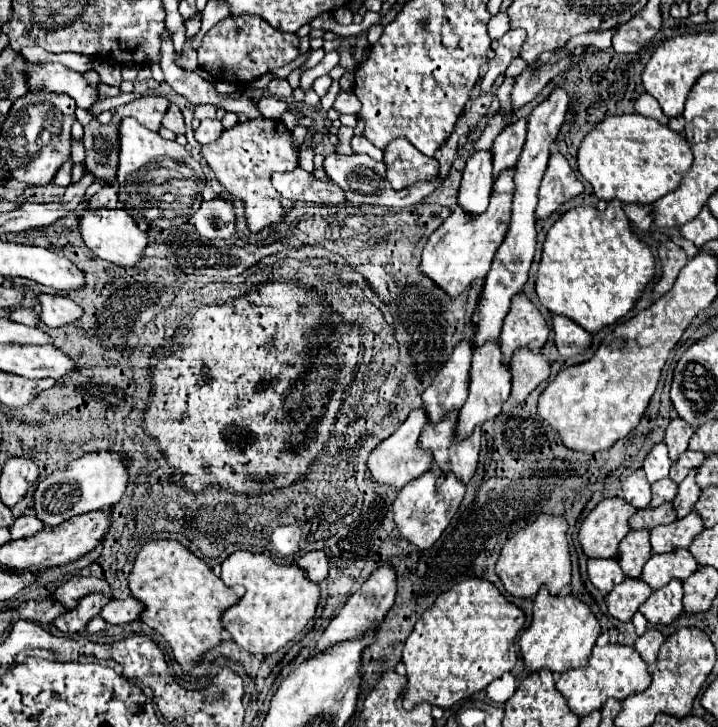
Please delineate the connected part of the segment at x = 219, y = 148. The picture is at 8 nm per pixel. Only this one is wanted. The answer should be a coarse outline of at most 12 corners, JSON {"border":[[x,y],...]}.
{"border":[[281,120],[223,130],[201,154],[251,232],[283,222],[271,174],[299,150]]}

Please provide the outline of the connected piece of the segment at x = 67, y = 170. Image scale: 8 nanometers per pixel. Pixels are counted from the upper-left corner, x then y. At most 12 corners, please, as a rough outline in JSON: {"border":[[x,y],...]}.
{"border":[[71,162],[59,168],[53,182],[59,186],[69,186],[71,182]]}

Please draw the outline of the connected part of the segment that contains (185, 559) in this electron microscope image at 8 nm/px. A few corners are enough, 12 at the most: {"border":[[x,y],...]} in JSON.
{"border":[[175,540],[141,548],[135,598],[101,610],[109,624],[141,616],[193,676],[221,644],[225,586]]}

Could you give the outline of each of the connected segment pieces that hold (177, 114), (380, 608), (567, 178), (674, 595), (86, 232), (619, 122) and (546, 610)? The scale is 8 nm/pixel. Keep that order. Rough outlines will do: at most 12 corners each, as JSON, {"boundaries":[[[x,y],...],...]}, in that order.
{"boundaries":[[[169,104],[163,126],[185,134],[183,114],[177,104]],[[381,564],[329,622],[317,650],[379,626],[397,596]],[[557,150],[549,156],[537,218],[545,220],[583,184]],[[671,580],[639,608],[649,624],[683,612],[683,586]],[[87,208],[79,230],[87,248],[123,268],[149,244],[125,210]],[[639,114],[583,138],[579,174],[599,200],[653,204],[693,154]],[[575,596],[533,600],[519,650],[531,672],[587,666],[601,626]]]}

